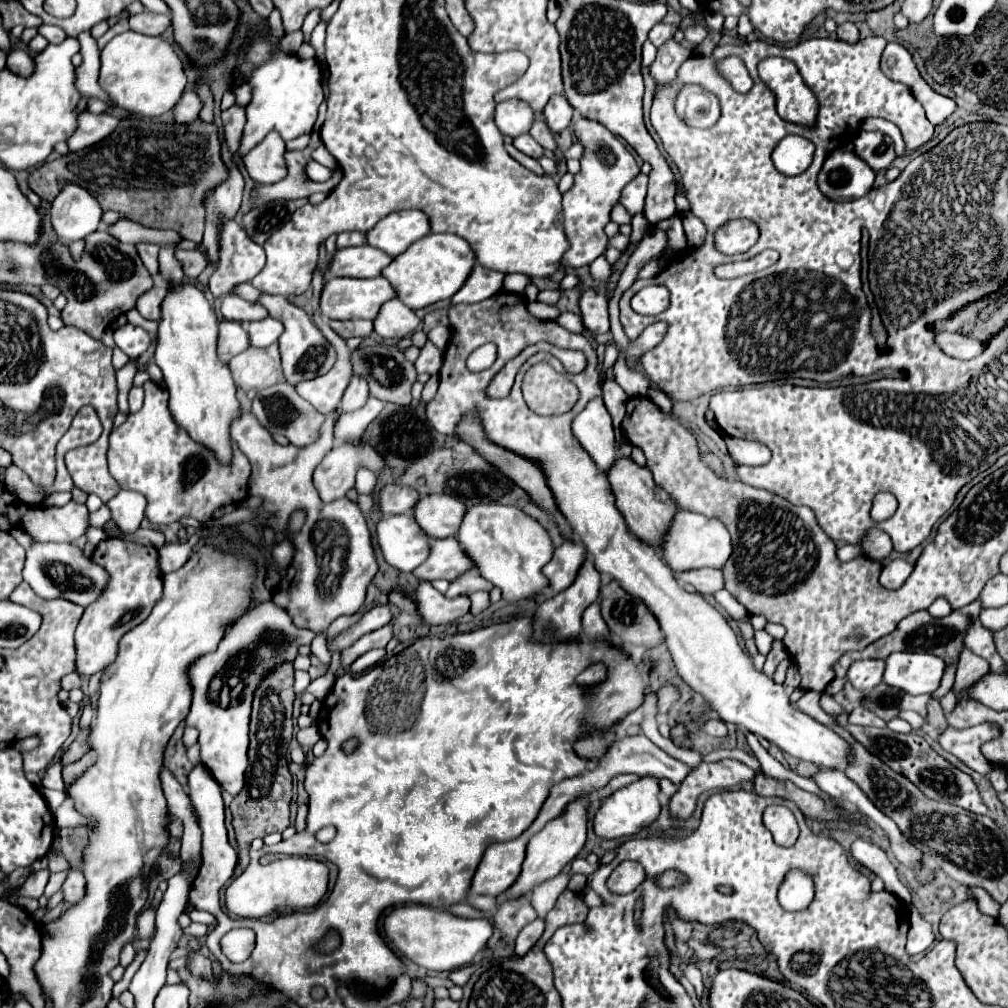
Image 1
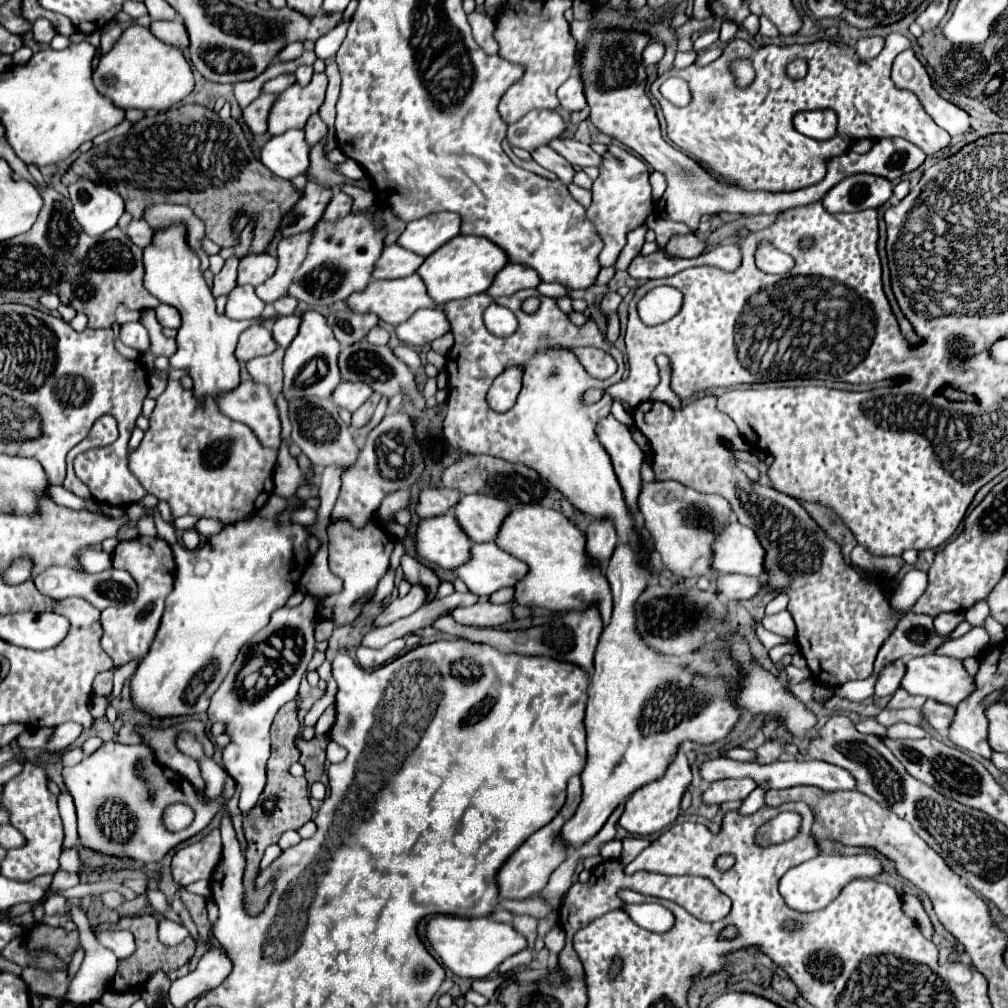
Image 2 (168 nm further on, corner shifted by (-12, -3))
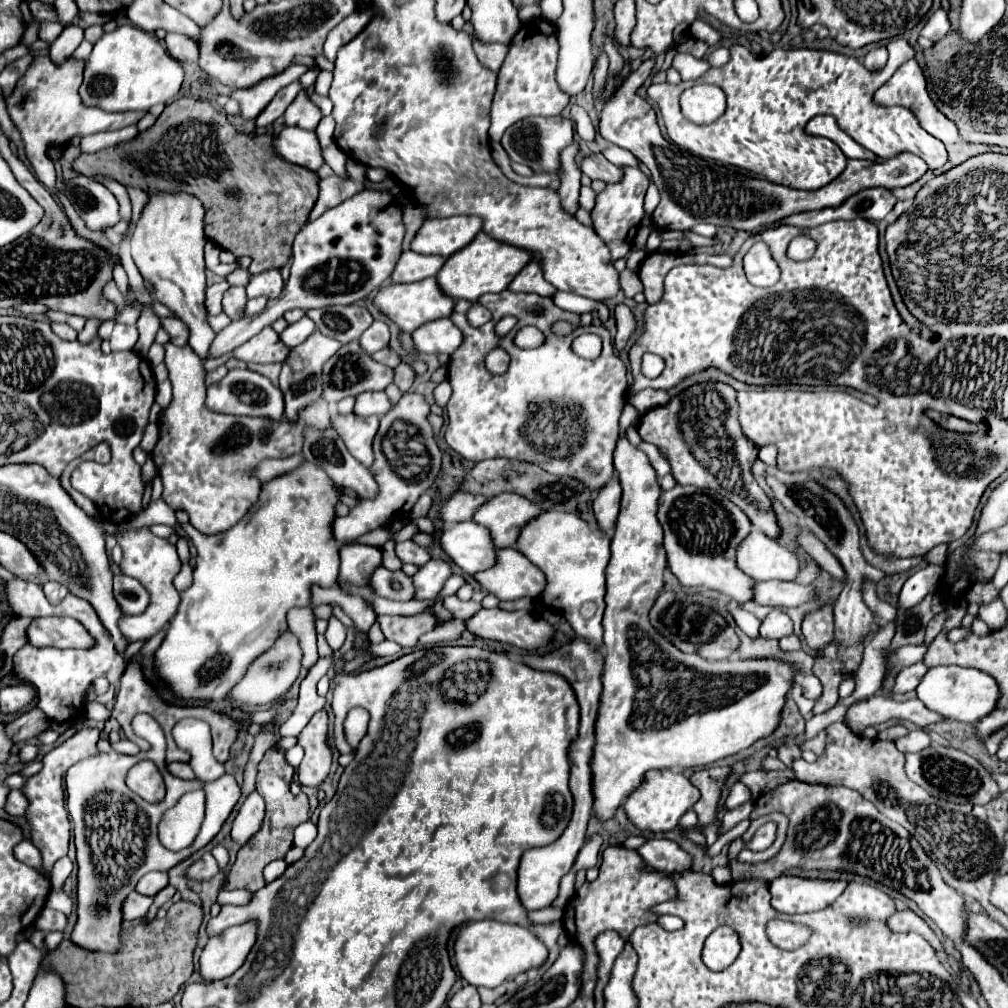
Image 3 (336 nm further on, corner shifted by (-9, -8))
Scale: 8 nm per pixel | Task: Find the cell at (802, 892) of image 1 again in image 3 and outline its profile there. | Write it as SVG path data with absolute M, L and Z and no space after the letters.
M780 875L770 883L770 905L778 913L810 913L828 907L844 889L846 881L818 881Z

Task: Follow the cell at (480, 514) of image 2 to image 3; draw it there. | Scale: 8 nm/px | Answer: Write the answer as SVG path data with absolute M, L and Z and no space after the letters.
M500 493L492 497L474 515L474 521L488 527L496 547L514 547L516 539L528 521L536 519L542 507L516 493Z

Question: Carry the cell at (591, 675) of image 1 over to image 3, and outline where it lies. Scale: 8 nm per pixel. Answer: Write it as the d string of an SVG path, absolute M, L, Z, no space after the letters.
M620 439L614 453L614 465L622 483L622 505L612 539L612 557L606 567L606 611L604 611L604 673L602 699L596 721L596 747L592 759L594 775L594 811L600 819L610 819L618 805L644 781L648 769L704 767L718 759L748 749L758 739L770 737L786 705L786 695L798 677L798 667L780 659L726 659L706 661L698 653L684 653L652 627L648 613L664 585L666 551L662 545L662 527L656 517L660 483L644 451Z

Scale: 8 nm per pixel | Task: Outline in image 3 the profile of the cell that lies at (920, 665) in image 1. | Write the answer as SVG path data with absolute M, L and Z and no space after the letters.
M958 665L932 667L924 675L924 681L920 681L916 693L918 693L918 699L928 709L940 713L946 719L954 719L954 721L962 721L962 723L976 723L982 717L990 715L996 709L996 703L1000 699L1000 687L994 677L990 677L984 671L958 667Z

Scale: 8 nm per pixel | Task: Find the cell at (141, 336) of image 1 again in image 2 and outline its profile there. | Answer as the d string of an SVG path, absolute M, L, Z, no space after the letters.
M129 322L129 324L123 324L121 326L121 342L125 346L131 346L135 348L139 354L145 354L149 352L149 346L151 346L151 340L149 340L149 334L147 330L143 328L143 324L139 322Z

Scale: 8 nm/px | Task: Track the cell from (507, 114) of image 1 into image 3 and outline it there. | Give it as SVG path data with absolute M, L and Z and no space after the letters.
M526 117L506 129L502 137L502 147L514 163L528 165L534 173L554 175L560 169L560 151L572 143L574 125L570 119L556 117Z

